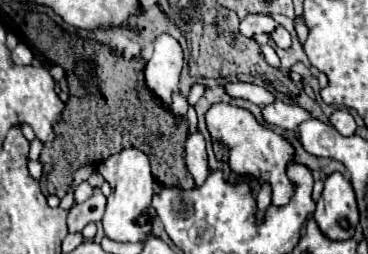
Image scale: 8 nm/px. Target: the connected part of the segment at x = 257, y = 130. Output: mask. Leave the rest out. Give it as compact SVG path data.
M214 104L206 114L206 124L214 140L220 140L230 148L230 170L238 176L254 176L260 182L272 184L272 202L284 206L292 196L292 184L286 178L286 166L294 160L294 148L272 130L260 126L256 118L244 110L230 104Z

